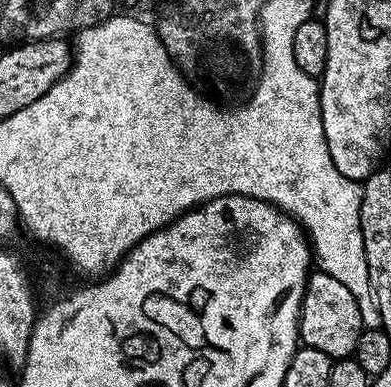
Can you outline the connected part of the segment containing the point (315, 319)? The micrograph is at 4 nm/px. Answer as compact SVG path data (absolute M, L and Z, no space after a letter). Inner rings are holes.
M314 270L305 286L305 296L301 306L300 342L311 349L319 349L319 353L327 353L334 361L347 359L356 352L362 330L359 305L355 297L351 297L347 285L335 281L335 277L331 277L323 270Z

